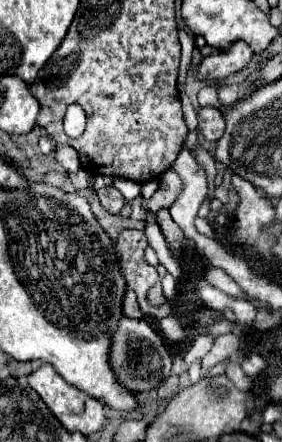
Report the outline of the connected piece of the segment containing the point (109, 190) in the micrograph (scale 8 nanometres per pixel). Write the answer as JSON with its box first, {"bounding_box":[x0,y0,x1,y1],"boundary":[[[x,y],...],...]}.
{"bounding_box":[98,187,124,215],"boundary":[[[106,187],[106,189],[100,189],[98,193],[98,199],[100,199],[100,203],[102,203],[102,207],[108,211],[108,213],[112,213],[112,215],[118,215],[120,213],[120,209],[124,207],[124,197],[122,197],[122,193],[116,189],[116,187]]]}

